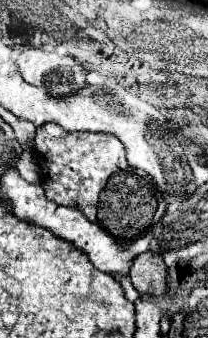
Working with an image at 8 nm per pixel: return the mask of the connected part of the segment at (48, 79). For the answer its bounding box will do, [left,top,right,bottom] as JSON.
[17,47,85,95]

